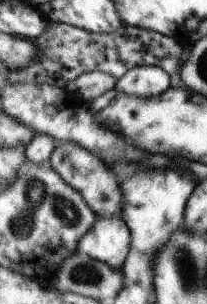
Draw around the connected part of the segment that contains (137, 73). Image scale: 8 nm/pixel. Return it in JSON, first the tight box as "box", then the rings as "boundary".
{"box":[114,66,169,97],"boundary":[[[141,66],[129,69],[115,83],[114,89],[133,97],[155,97],[169,89],[169,74],[157,66]]]}

